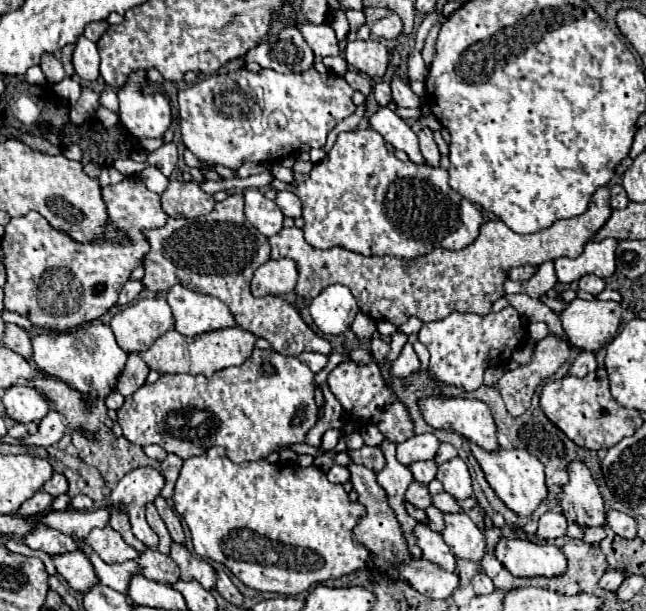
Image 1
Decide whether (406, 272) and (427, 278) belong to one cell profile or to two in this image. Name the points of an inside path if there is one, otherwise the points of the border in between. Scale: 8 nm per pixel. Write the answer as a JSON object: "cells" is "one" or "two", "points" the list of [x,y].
{"cells":"one","points":[[418,276]]}

